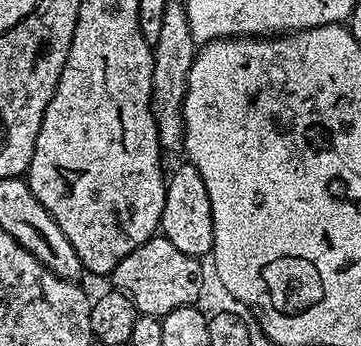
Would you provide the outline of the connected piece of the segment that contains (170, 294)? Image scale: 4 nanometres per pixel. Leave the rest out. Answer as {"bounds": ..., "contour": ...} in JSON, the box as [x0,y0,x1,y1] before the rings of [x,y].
{"bounds":[109,235,203,318],"contour":[[[156,235],[148,239],[140,249],[134,249],[109,274],[109,281],[120,293],[131,300],[139,314],[145,317],[164,318],[175,309],[198,302],[203,289],[203,269],[196,258],[177,251],[169,239]]]}

